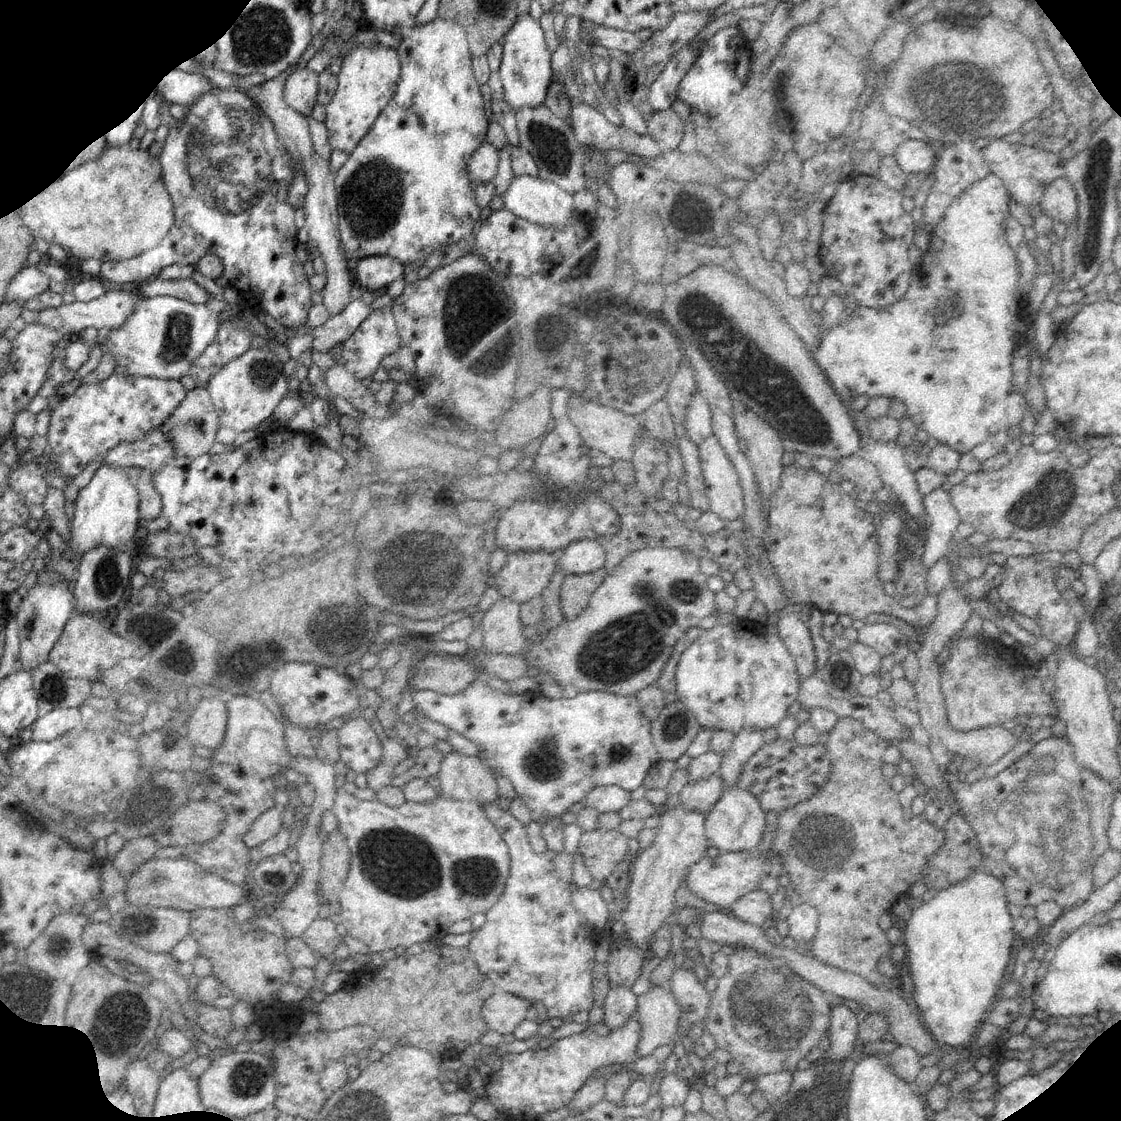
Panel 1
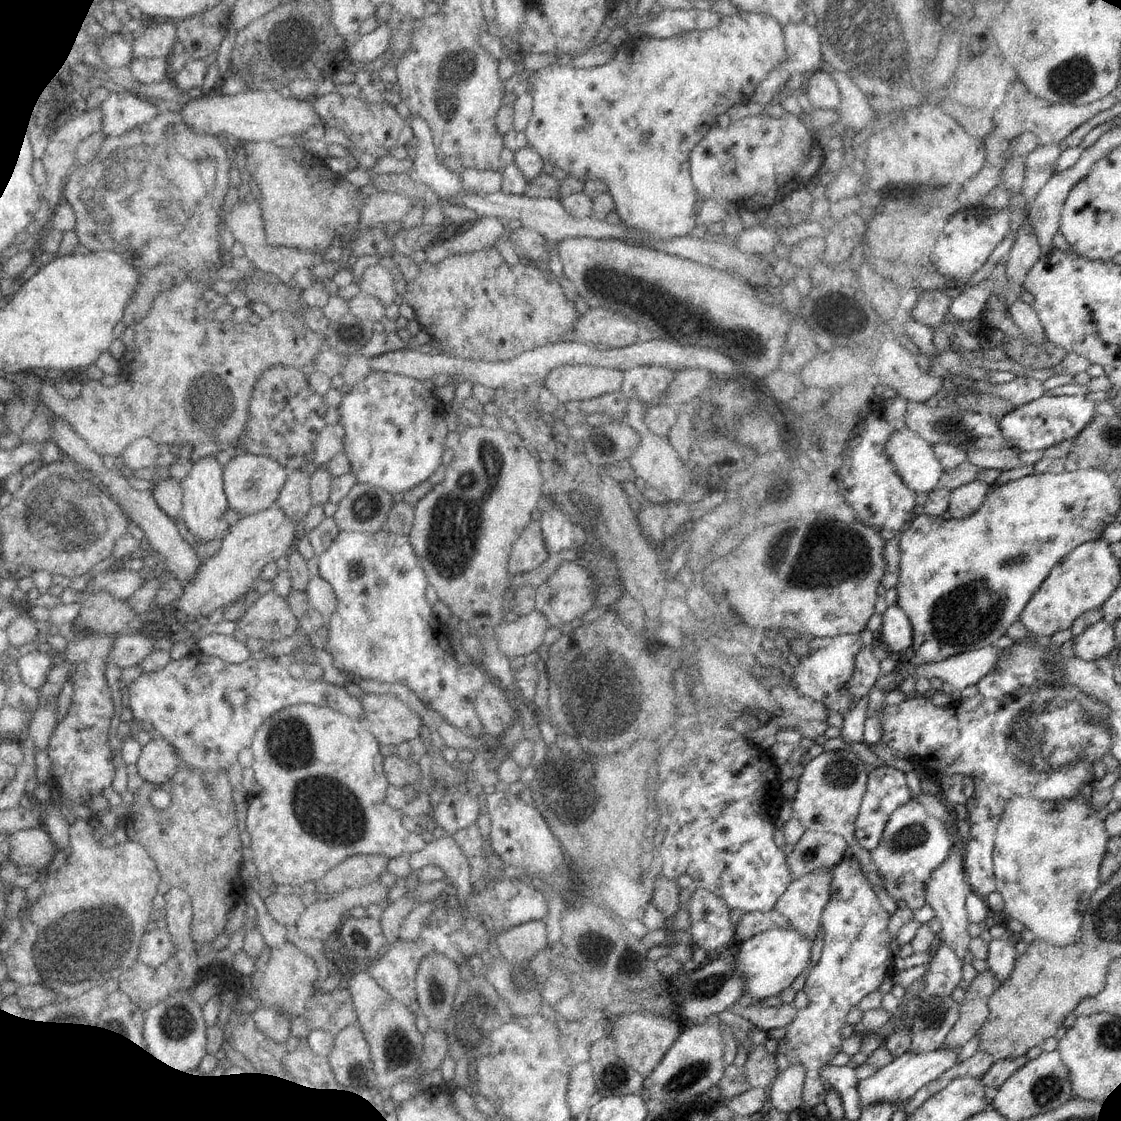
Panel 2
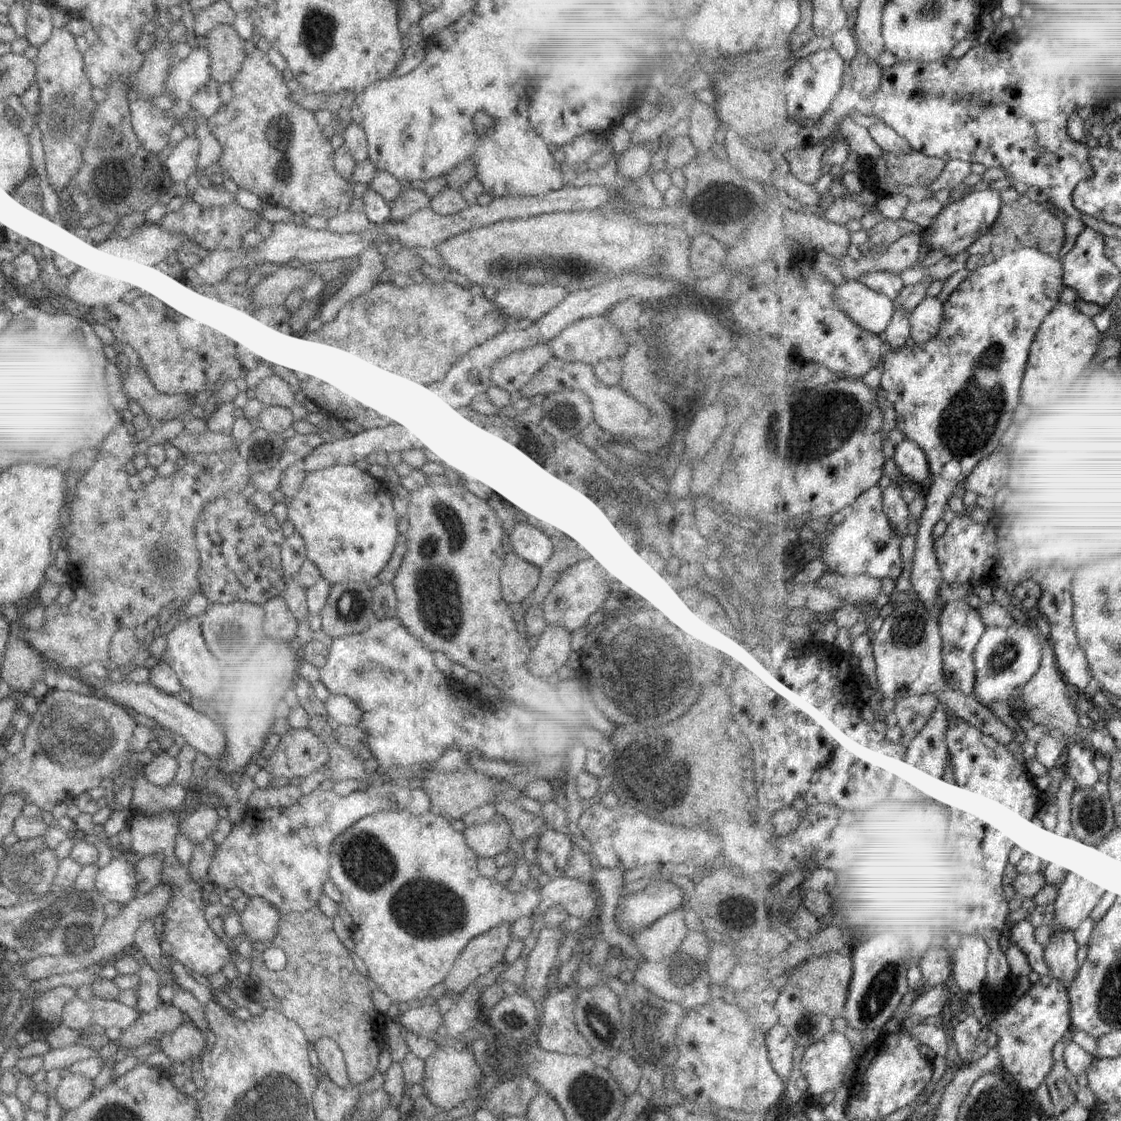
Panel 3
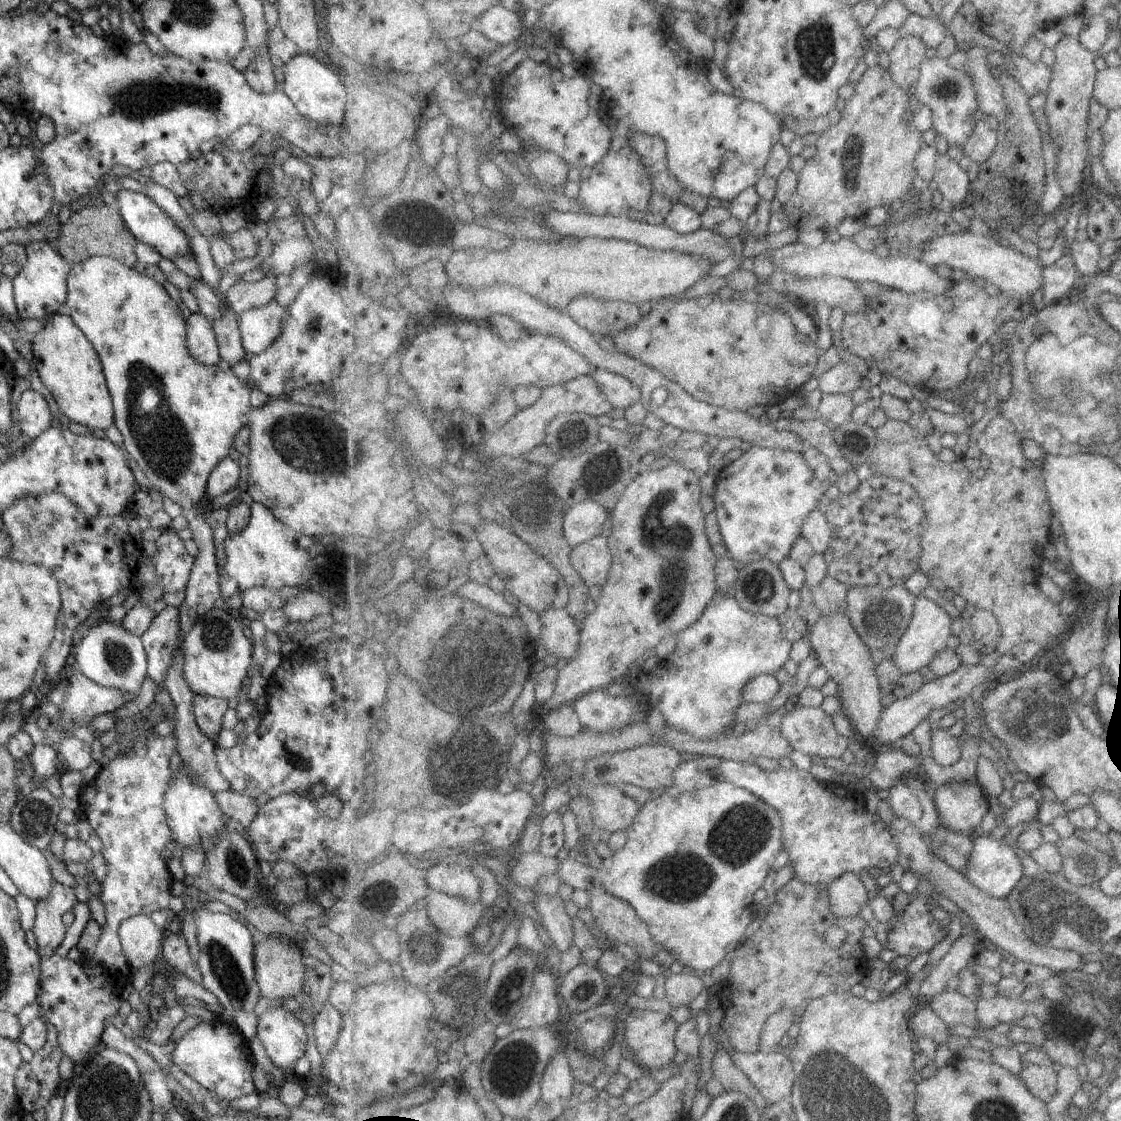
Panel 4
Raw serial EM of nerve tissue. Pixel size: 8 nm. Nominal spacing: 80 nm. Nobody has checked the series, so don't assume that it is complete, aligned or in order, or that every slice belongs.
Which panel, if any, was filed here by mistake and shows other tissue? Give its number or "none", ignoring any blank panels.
none

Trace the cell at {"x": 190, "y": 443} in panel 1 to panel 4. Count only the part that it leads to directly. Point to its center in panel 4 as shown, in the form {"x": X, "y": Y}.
{"x": 207, "y": 712}

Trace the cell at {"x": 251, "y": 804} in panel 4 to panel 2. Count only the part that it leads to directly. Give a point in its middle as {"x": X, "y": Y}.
{"x": 750, "y": 926}

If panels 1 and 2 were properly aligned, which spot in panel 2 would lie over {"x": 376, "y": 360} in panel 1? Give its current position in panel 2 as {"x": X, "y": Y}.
{"x": 811, "y": 665}

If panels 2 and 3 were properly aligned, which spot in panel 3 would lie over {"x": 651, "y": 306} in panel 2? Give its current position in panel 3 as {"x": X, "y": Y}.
{"x": 555, "y": 268}

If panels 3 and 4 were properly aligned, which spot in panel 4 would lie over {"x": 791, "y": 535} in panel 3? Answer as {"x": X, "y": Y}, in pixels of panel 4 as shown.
{"x": 338, "y": 550}

